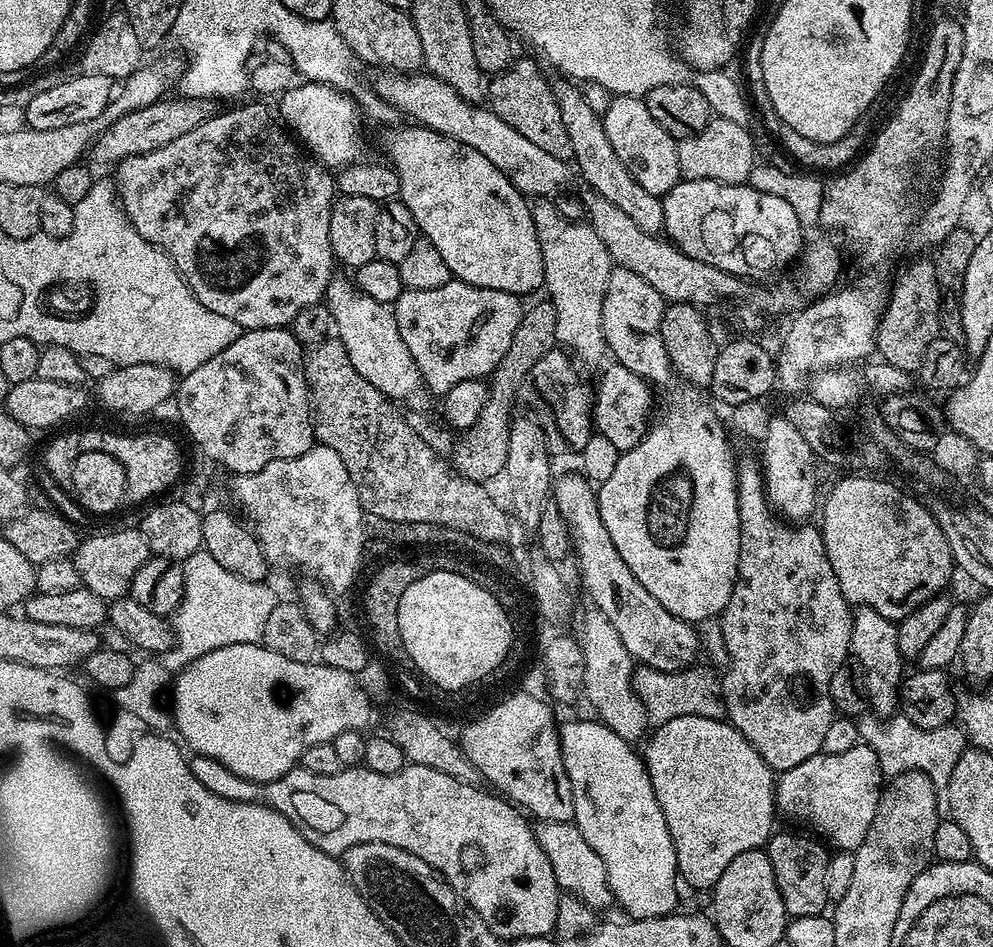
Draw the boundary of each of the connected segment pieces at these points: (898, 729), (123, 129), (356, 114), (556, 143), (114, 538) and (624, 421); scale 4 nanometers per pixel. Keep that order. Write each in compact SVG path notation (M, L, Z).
M901 712L887 717L884 721L874 714L865 714L859 717L857 726L863 743L877 754L879 768L885 777L891 778L916 769L926 773L938 788L948 784L958 759L968 747L967 733L963 727L950 723L944 727L935 727L934 730L923 730Z
M165 98L146 106L142 110L134 110L111 124L91 146L91 159L96 159L100 164L115 166L131 156L145 156L150 150L158 150L170 142L174 142L182 134L190 134L202 122L215 116L218 108L211 100L193 100L179 98L171 100Z
M300 82L283 93L278 103L280 103L279 119L291 129L295 139L325 168L339 170L355 165L361 159L360 120L362 121L362 113L351 96L334 90L328 84Z
M513 59L512 64L505 72L495 73L491 77L486 88L486 100L494 114L506 122L506 126L514 126L522 138L530 138L534 146L546 150L546 154L554 154L554 158L568 162L572 160L572 147L570 146L570 134L566 134L566 125L562 123L562 114L558 114L558 102L552 95L549 81L544 81L544 76L528 60Z
M139 527L120 528L117 532L100 532L97 536L88 536L79 541L74 553L74 563L80 583L98 598L106 602L122 600L129 595L134 574L142 570L142 566L150 558L148 543Z
M612 362L594 384L592 401L592 423L595 431L621 452L629 452L648 432L652 416L653 385L643 380L637 372L626 370L626 366Z

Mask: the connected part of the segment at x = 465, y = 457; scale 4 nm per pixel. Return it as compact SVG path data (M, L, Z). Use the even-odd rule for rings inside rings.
M541 298L537 304L528 304L522 314L522 322L518 322L518 330L514 330L514 338L510 342L510 350L502 354L502 362L492 371L490 383L488 384L488 397L486 406L474 422L463 433L460 445L456 448L456 453L450 456L451 463L460 475L488 482L491 476L500 476L506 466L506 454L508 453L508 443L510 442L510 430L514 419L512 407L516 404L516 395L520 392L520 387L529 383L535 363L548 351L557 347L556 343L556 323L558 314L554 314L554 306L551 300Z

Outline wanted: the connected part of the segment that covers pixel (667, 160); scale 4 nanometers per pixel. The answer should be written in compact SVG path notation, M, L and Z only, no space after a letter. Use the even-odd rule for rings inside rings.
M613 96L610 110L606 110L602 119L606 138L610 138L610 146L614 146L614 154L622 158L622 166L630 170L642 190L650 190L650 194L663 198L674 185L680 183L682 177L676 149L678 141L675 136L662 130L658 122L654 122L654 117L641 97Z

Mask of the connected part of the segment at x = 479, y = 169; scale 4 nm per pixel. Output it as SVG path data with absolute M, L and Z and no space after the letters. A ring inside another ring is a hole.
M411 126L397 127L384 140L387 163L396 169L400 179L399 200L414 214L414 222L420 227L421 237L434 242L453 277L470 286L486 290L506 290L524 298L527 292L544 288L542 246L538 246L538 234L532 225L532 210L529 201L514 187L510 178L470 146L454 142L429 128Z

